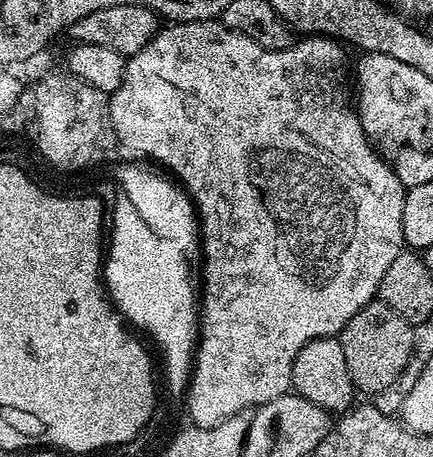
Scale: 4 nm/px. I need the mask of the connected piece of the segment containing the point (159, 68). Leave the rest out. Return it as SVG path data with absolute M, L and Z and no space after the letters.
M216 19L210 21L182 21L172 23L167 27L161 28L156 36L153 37L152 41L146 43L146 47L142 47L142 51L138 51L134 56L127 58L122 83L107 98L109 117L112 120L113 131L119 144L124 149L128 148L130 152L137 153L140 156L137 158L147 159L149 162L155 163L157 166L167 170L179 184L183 185L189 197L192 199L192 204L196 206L202 234L204 289L202 285L202 308L199 310L199 344L195 349L194 368L187 388L192 392L192 412L190 413L195 416L197 424L202 429L214 427L218 423L222 423L239 413L252 411L257 406L270 403L271 400L278 399L279 396L289 392L292 389L292 368L294 367L294 359L298 355L298 351L306 343L310 343L319 337L335 337L339 335L346 327L346 323L350 323L350 319L354 319L354 315L358 315L358 311L362 311L362 307L366 307L379 294L382 275L386 275L386 270L390 267L390 263L394 263L394 259L398 259L398 255L405 248L404 236L402 235L402 207L404 206L406 186L400 182L398 175L394 175L394 171L390 166L380 158L379 153L372 148L372 144L366 139L366 135L362 131L360 114L354 108L353 98L350 96L350 93L348 97L347 91L344 90L343 48L345 49L345 46L339 40L331 37L308 35L303 39L297 40L293 45L285 49L267 49L258 43L254 43L254 39L250 39L238 31L230 31Z

